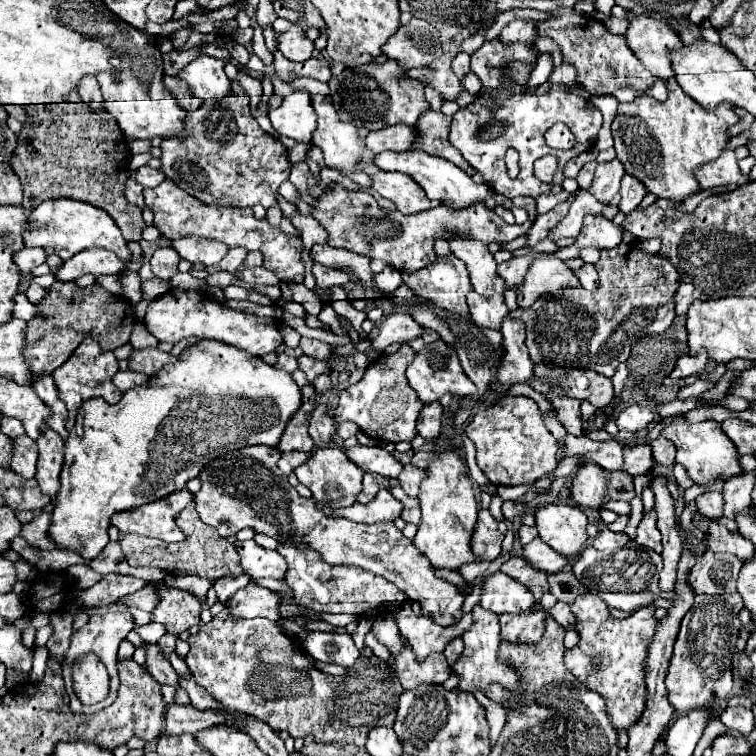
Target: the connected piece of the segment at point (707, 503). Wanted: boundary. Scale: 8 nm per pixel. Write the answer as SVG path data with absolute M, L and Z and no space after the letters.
M712 490L712 492L704 492L696 498L696 506L698 510L704 514L704 516L710 516L710 518L716 518L716 516L722 516L722 494L718 490Z

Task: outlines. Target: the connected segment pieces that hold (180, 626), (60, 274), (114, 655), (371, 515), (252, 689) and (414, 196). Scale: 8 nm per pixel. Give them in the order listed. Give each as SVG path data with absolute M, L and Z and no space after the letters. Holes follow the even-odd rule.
M154 582L152 586L160 594L160 602L152 610L152 622L164 624L170 634L180 634L200 622L202 604L190 592L178 590L164 582Z
M90 248L90 250L78 252L72 258L68 258L66 262L62 262L62 266L56 268L54 276L60 282L72 282L84 274L94 274L94 276L118 274L124 266L126 266L126 262L118 260L114 252L102 250L102 248Z
M114 612L114 614L102 614L102 616L92 616L88 620L86 626L82 626L78 632L72 634L72 640L70 640L70 648L66 652L66 660L64 660L64 666L62 666L62 674L64 674L64 682L66 682L66 692L70 696L70 708L78 714L78 712L86 712L86 714L94 714L106 706L110 706L114 700L116 700L116 692L118 692L118 686L120 686L120 678L118 678L118 670L116 670L116 664L118 664L118 646L120 642L126 638L126 634L134 628L134 622L132 622L132 614L130 612ZM86 654L96 654L102 664L108 668L110 672L110 694L106 700L94 704L94 706L84 706L74 688L72 688L72 666L74 666L74 660L80 658L80 656L86 656Z
M384 486L376 494L376 498L368 504L354 504L350 508L338 508L338 510L330 510L320 502L316 502L316 506L322 508L326 514L350 518L354 522L364 522L364 524L380 520L396 520L402 514L402 502L396 502L396 498L390 494L390 488Z
M222 610L208 624L204 624L196 634L188 638L190 652L184 658L194 680L204 686L220 704L252 714L276 732L288 730L292 738L314 736L314 742L346 742L364 746L374 726L394 726L398 712L398 698L404 688L398 684L392 664L382 662L378 656L360 656L354 666L346 668L344 676L328 676L316 670L306 658L304 650L298 648L298 640L288 638L276 626L276 622L266 618L234 618L230 610Z
M378 172L372 176L372 180L372 188L380 196L392 200L402 214L416 214L438 206L438 202L428 200L426 194L418 190L418 184L412 178L406 178L406 174Z

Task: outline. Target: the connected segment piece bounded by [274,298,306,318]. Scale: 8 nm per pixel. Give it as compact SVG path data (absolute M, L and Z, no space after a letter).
M281 298L274 302L276 305L282 307L286 312L291 313L300 318L304 318L306 315L306 311L303 306L295 301L283 301Z

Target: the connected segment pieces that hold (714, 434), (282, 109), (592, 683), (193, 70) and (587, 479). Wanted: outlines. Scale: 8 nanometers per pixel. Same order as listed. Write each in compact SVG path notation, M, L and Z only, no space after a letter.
M682 418L668 424L662 430L662 436L672 440L676 444L676 462L682 464L688 472L688 476L698 486L714 486L720 480L728 480L732 476L744 474L744 468L738 462L738 450L734 450L734 442L722 434L722 428L714 420L698 422L698 424L686 424Z
M304 90L286 96L282 104L268 114L268 118L278 134L298 142L310 142L316 126L316 112L312 108L310 94Z
M588 592L578 596L570 610L578 618L576 630L580 642L572 650L566 650L564 664L584 686L604 698L610 724L616 730L628 730L642 718L646 706L646 658L658 626L654 616L656 606L638 608L626 618L616 618L598 594Z
M200 56L190 62L180 74L182 80L188 82L190 94L200 100L220 100L230 94L230 80L224 74L224 62Z
M584 462L572 476L572 500L578 506L598 510L606 500L608 474L598 464Z

